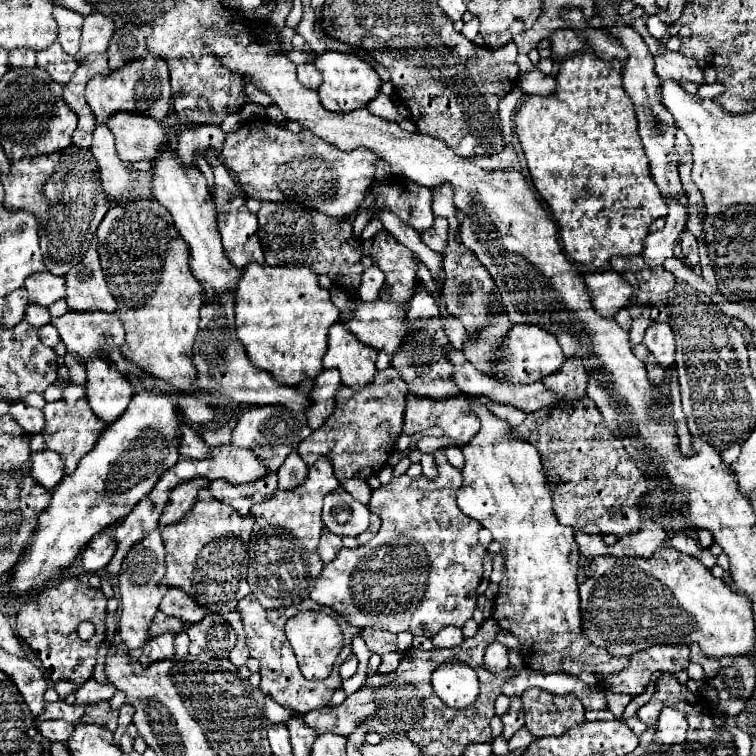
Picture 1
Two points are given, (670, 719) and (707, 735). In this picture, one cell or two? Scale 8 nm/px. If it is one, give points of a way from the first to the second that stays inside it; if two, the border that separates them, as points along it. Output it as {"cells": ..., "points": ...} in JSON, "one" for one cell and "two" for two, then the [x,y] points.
{"cells":"two","points":[[656,725],[663,708],[671,707],[679,710],[679,712],[683,712],[688,720],[686,743]]}

